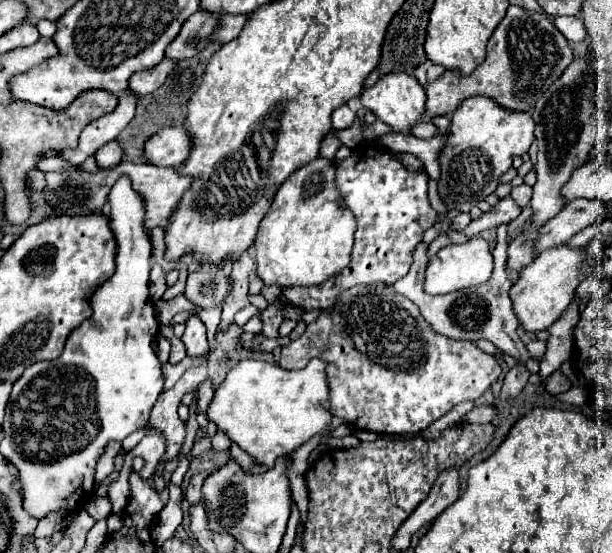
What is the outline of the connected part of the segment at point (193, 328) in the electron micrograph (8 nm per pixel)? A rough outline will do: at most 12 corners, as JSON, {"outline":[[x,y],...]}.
{"outline":[[191,312],[181,338],[187,356],[209,352],[207,328]]}

